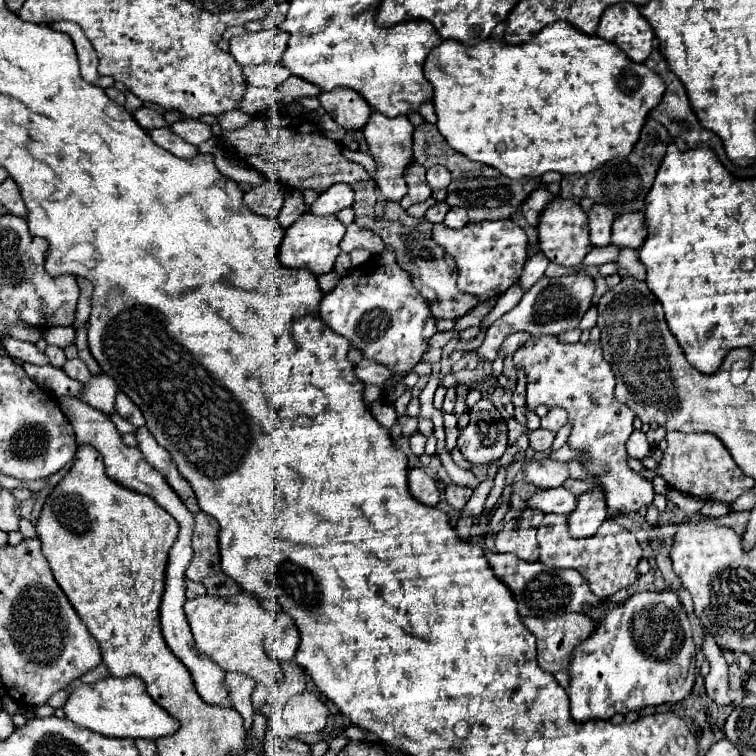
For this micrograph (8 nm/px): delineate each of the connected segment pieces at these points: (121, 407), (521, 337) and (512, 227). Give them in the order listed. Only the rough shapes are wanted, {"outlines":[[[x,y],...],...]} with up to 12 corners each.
{"outlines":[[[116,396],[116,412],[136,428],[144,416],[128,396]],[[516,332],[500,346],[500,358],[512,356],[524,340],[526,332]],[[514,220],[436,224],[460,290],[488,300],[518,282],[526,232]]]}

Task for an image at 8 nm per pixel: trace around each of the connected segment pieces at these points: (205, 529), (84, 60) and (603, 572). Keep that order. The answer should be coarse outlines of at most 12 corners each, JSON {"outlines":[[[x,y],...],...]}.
{"outlines":[[[196,514],[194,556],[186,578],[212,596],[236,596],[240,586],[222,572],[218,524]],[[54,22],[50,28],[72,38],[82,78],[98,78],[98,56],[82,28],[72,22]],[[546,514],[540,562],[574,568],[608,598],[638,578],[638,538],[606,519],[574,538],[568,518]]]}

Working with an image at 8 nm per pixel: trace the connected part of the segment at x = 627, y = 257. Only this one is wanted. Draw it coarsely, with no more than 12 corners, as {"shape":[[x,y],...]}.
{"shape":[[622,248],[618,264],[622,278],[644,280],[646,268],[636,250]]}

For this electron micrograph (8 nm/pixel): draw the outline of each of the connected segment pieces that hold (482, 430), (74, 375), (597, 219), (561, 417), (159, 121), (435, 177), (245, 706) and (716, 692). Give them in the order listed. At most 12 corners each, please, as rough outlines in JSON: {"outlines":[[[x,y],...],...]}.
{"outlines":[[[482,398],[458,450],[470,464],[498,460],[508,428],[496,406]],[[80,358],[62,368],[72,380],[88,382],[92,374]],[[594,204],[590,218],[592,246],[610,246],[614,212]],[[550,408],[542,428],[558,432],[566,424],[564,408]],[[138,108],[132,116],[146,130],[166,126],[162,114]],[[444,166],[426,172],[430,188],[446,188],[450,172]],[[226,674],[226,688],[234,708],[244,720],[248,742],[252,740],[250,702],[256,680],[240,674]],[[710,636],[702,650],[710,662],[706,692],[716,704],[730,704],[728,664]]]}

